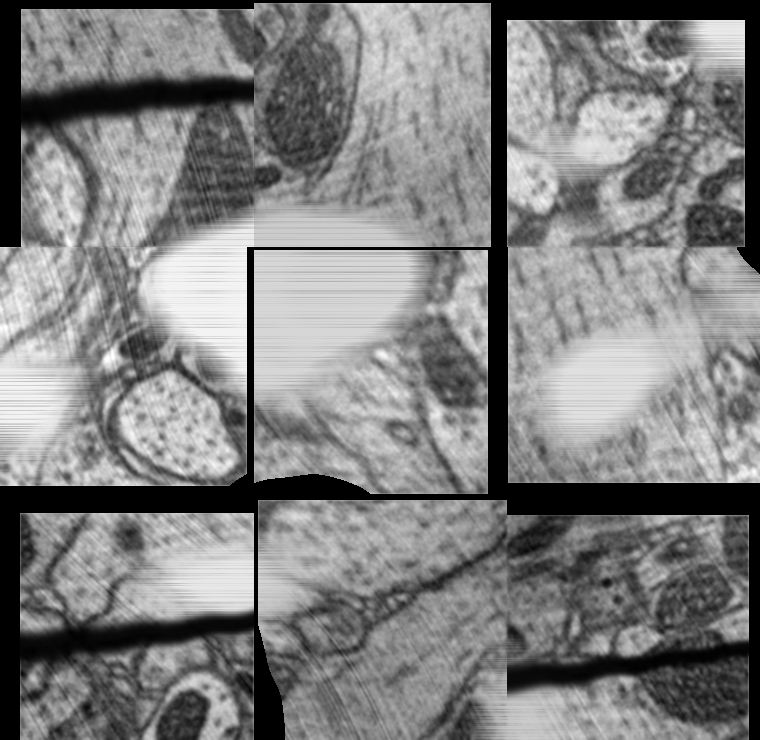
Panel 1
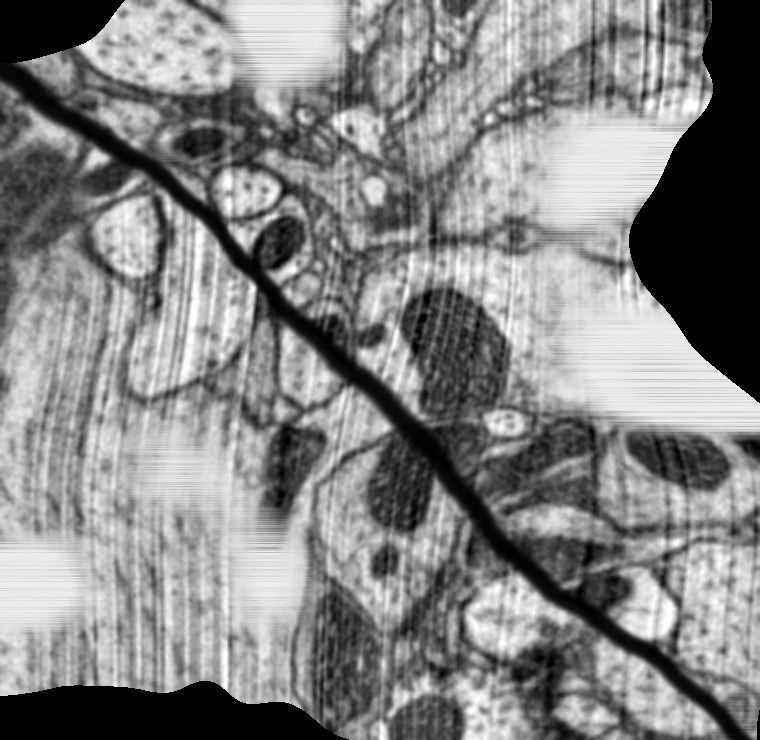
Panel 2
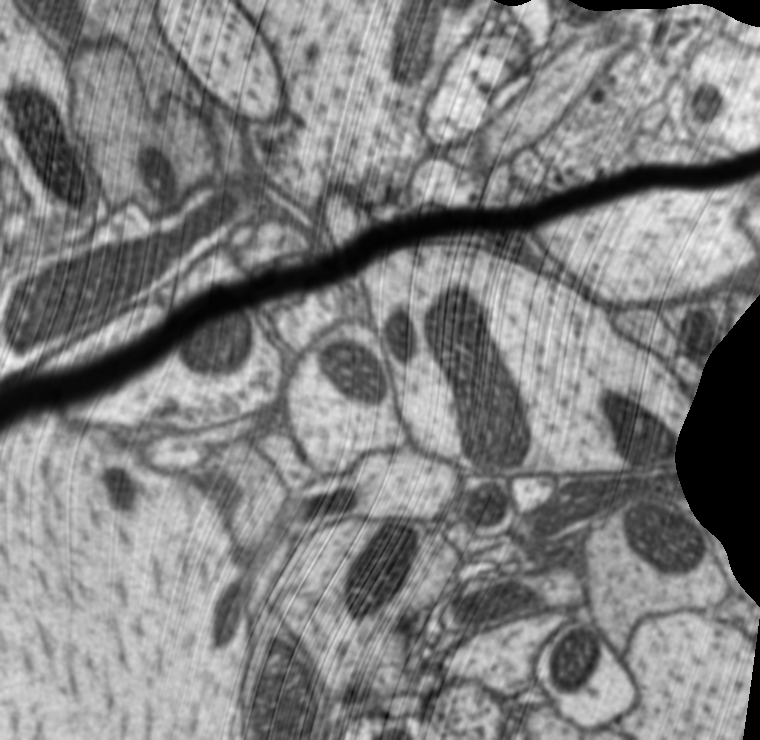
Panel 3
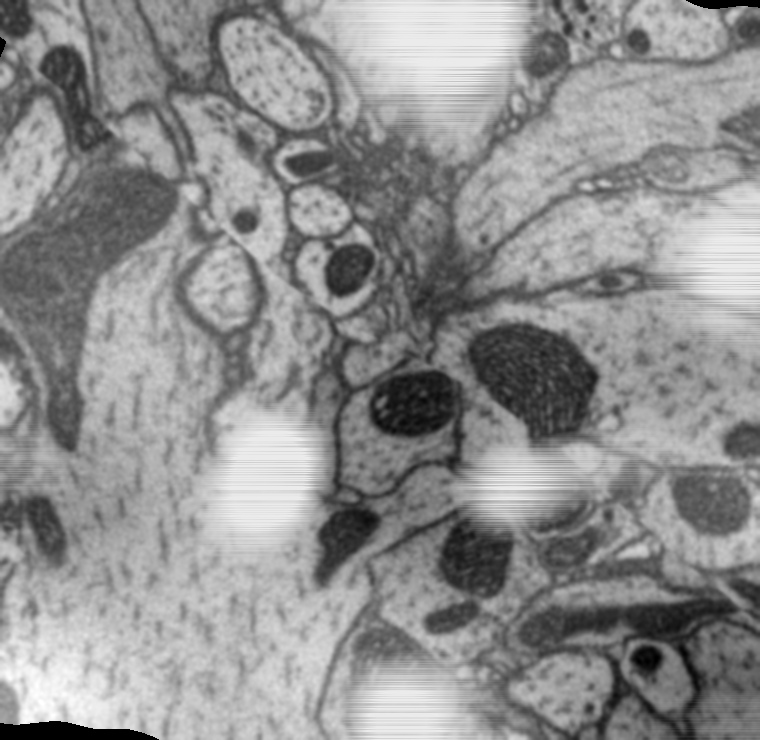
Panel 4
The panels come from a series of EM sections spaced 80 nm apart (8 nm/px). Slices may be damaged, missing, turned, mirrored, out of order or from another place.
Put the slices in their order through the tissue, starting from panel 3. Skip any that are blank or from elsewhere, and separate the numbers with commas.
3, 2, 4, 1

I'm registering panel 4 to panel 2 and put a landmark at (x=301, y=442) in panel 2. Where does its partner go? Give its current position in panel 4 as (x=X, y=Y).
(x=360, y=519)

